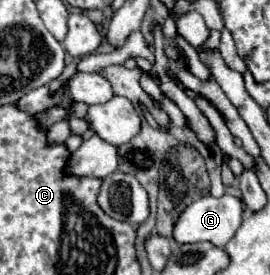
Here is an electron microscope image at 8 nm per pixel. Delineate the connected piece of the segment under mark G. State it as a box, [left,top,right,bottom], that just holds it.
[174,195,242,247]

